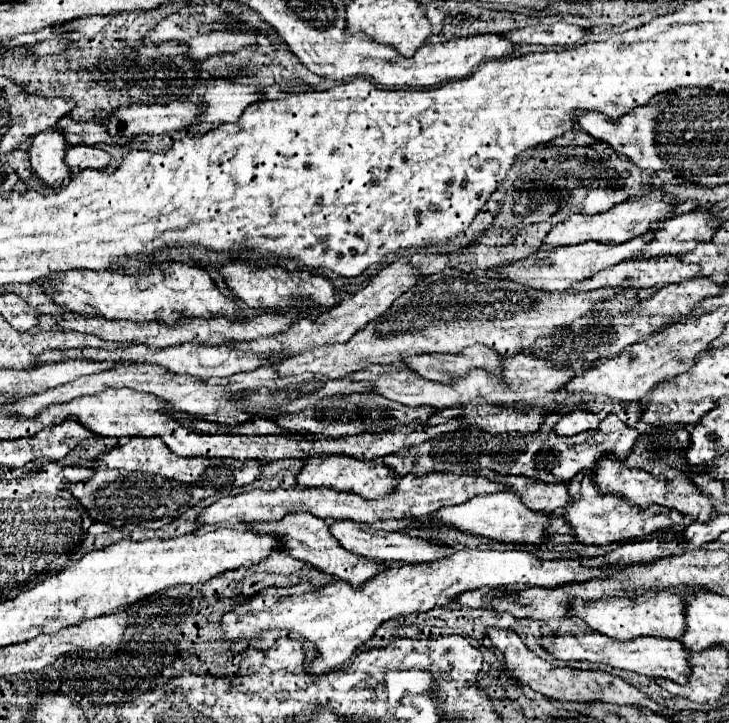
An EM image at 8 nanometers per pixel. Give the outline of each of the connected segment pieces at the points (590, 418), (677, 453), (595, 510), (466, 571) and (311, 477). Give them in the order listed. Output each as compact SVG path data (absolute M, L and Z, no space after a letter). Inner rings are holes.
M576 409L576 411L566 413L566 415L556 423L554 433L570 437L570 435L576 435L576 433L582 433L582 431L594 431L594 429L598 429L598 425L600 425L600 419L598 419L596 413Z
M686 425L648 427L642 435L638 435L638 441L636 441L630 457L626 457L622 461L622 465L644 469L654 477L666 477L666 481L672 481L676 477L688 475L688 471L690 471L690 463L686 461L688 447L690 447L690 431Z
M580 471L568 483L568 491L570 491L572 499L570 499L570 505L566 505L566 509L564 509L564 519L570 525L570 529L574 529L576 539L580 543L588 543L588 545L622 543L622 541L630 541L630 539L644 539L656 531L666 531L674 523L682 525L682 515L672 509L652 505L642 511L638 507L634 509L632 505L618 499L616 495L602 493L598 489L598 485L594 485L594 471ZM580 475L582 475L582 479L580 479Z
M542 547L536 553L530 551L480 551L480 549L464 549L464 551L456 551L452 557L446 559L438 559L432 563L408 563L402 567L390 567L384 573L374 575L370 581L366 581L360 589L354 591L354 587L346 581L332 581L324 587L312 587L310 583L300 583L294 587L268 587L260 593L256 593L254 597L246 597L240 599L240 603L234 605L232 611L228 611L226 615L222 615L220 619L220 629L224 633L224 639L234 643L240 637L244 639L252 639L258 633L270 631L270 629L288 629L294 633L300 633L302 637L306 637L308 641L314 643L316 647L316 657L310 661L310 673L312 675L320 675L326 673L330 669L338 669L342 663L346 663L350 659L350 655L354 653L354 649L358 649L362 643L366 643L374 631L378 629L380 623L400 617L400 615L408 615L408 613L418 613L418 611L430 611L436 605L444 605L450 599L454 599L456 595L464 593L464 591L472 591L472 589L482 589L482 587L490 587L490 589L504 589L504 587L512 587L512 585L538 585L538 587L558 587L558 585L566 585L566 583L582 583L582 581L590 581L594 577L606 577L612 575L610 567L602 567L602 569L588 569L582 567L578 559L558 559L552 557L552 553L546 557L540 555Z
M318 455L318 457L304 459L304 467L296 475L296 485L300 485L300 487L332 487L332 489L340 489L340 491L358 493L366 499L374 499L374 497L382 497L382 495L390 493L390 489L394 489L394 485L398 485L398 479L394 477L394 473L388 467L376 465L372 461L358 461L348 455Z

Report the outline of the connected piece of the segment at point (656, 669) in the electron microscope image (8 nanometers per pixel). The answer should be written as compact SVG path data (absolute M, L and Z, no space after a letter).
M568 617L562 627L554 629L554 639L544 639L542 647L548 649L556 659L586 659L592 663L606 663L612 667L620 667L626 671L634 671L638 675L646 675L646 677L662 677L662 679L670 679L674 683L686 685L686 681L690 679L690 663L688 663L688 655L690 651L676 639L658 639L658 637L636 637L632 641L618 641L612 637L606 637L598 631L592 631L588 625L578 625L576 617Z

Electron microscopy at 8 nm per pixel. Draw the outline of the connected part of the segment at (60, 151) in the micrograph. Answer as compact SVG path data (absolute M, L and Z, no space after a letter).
M58 127L32 137L30 167L48 187L58 187L64 183L64 179L72 175L70 167L64 161L66 149L66 137L64 133L60 133Z

